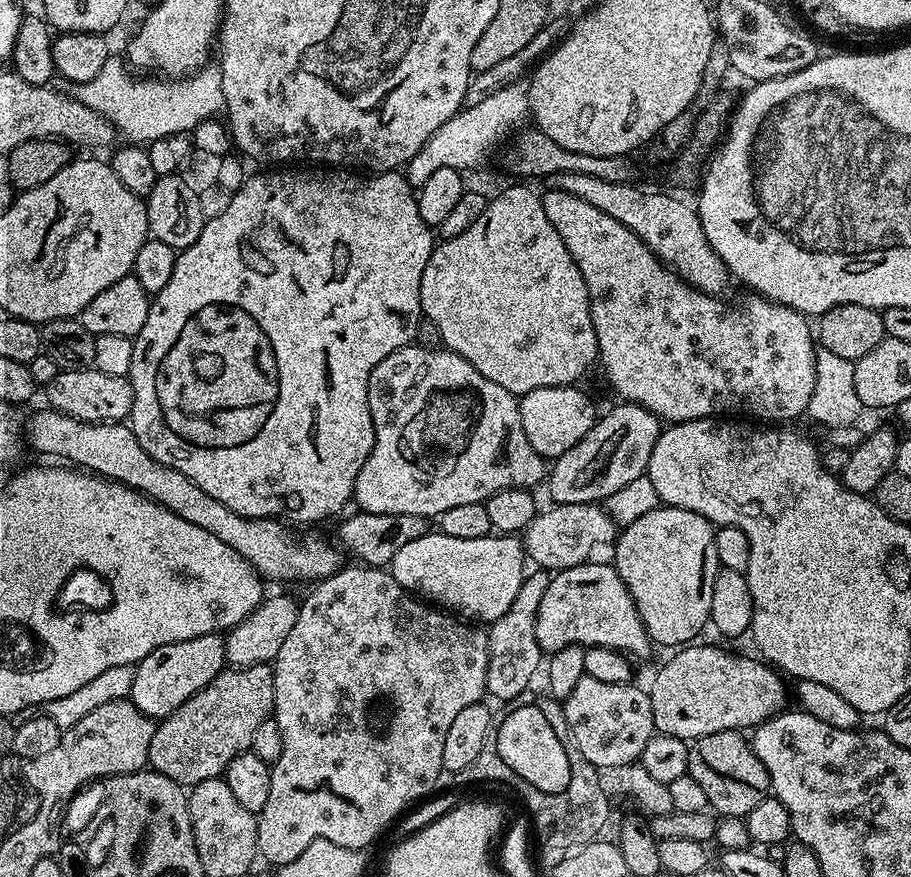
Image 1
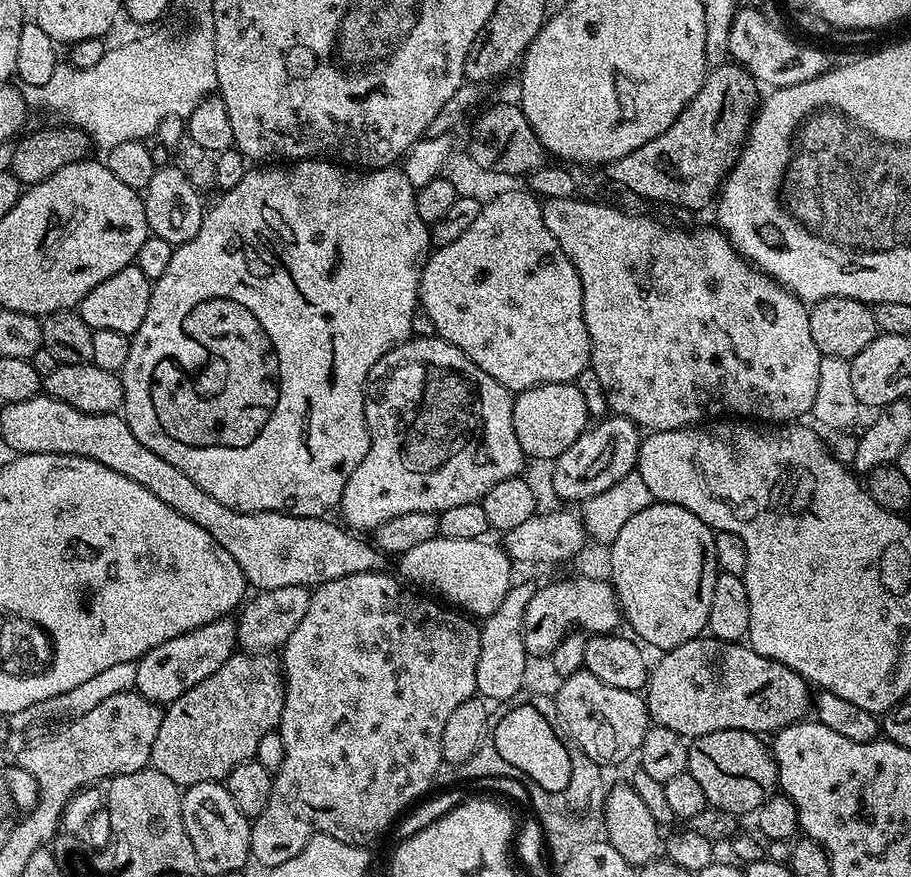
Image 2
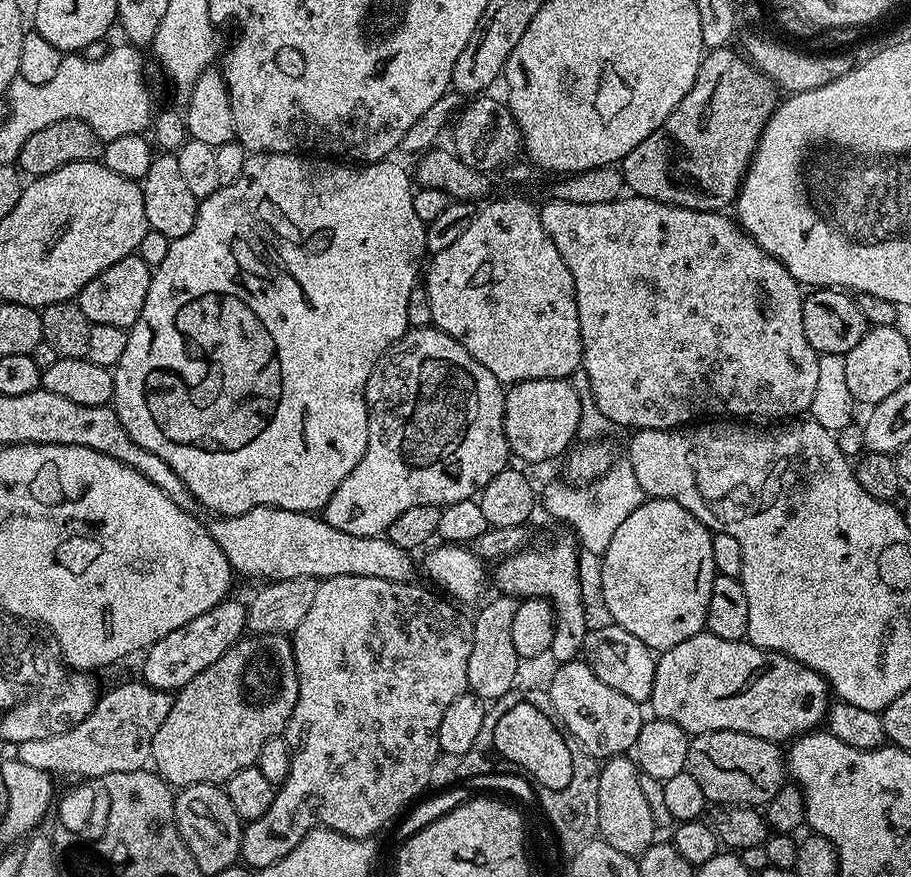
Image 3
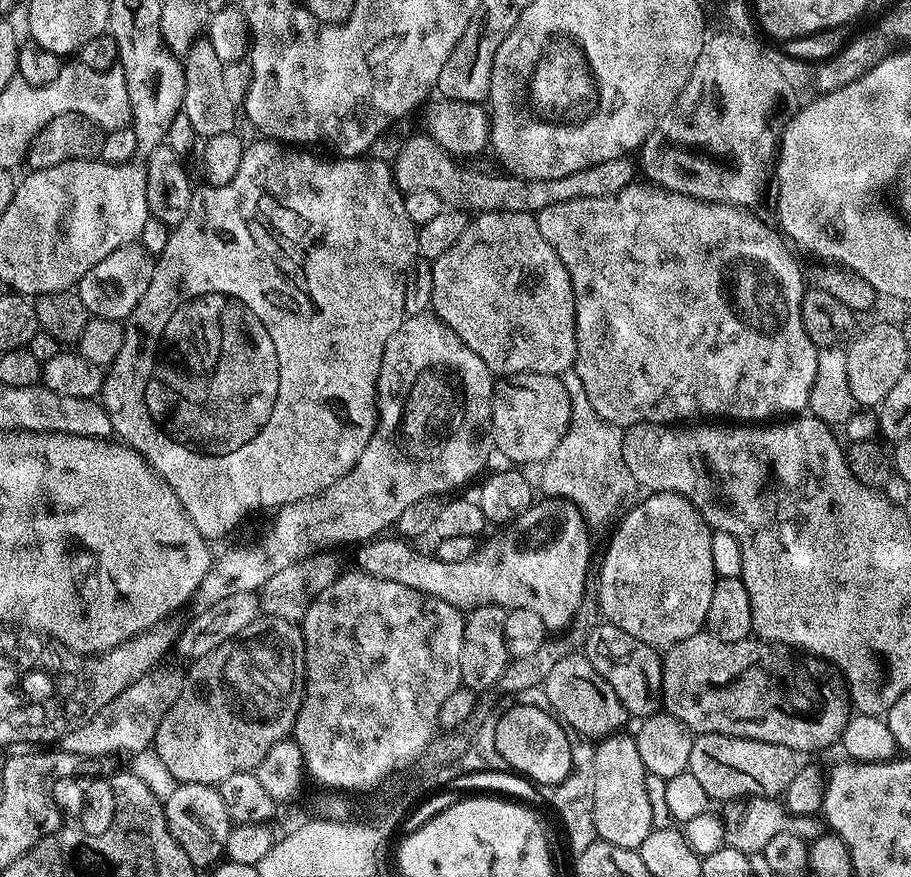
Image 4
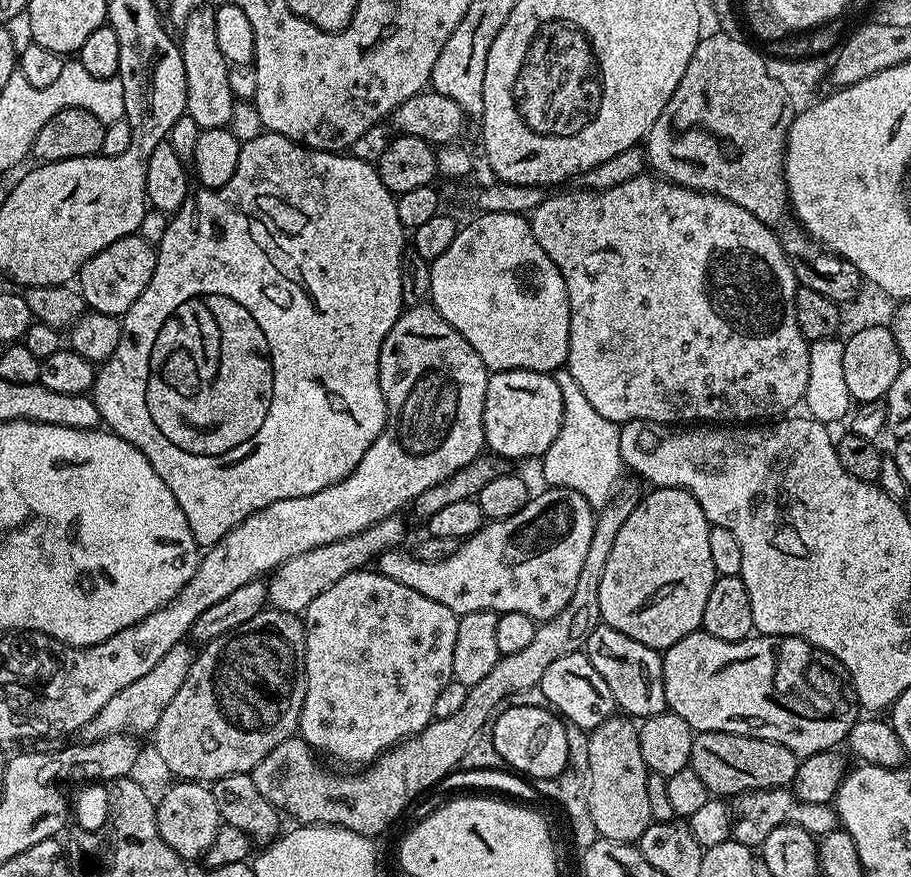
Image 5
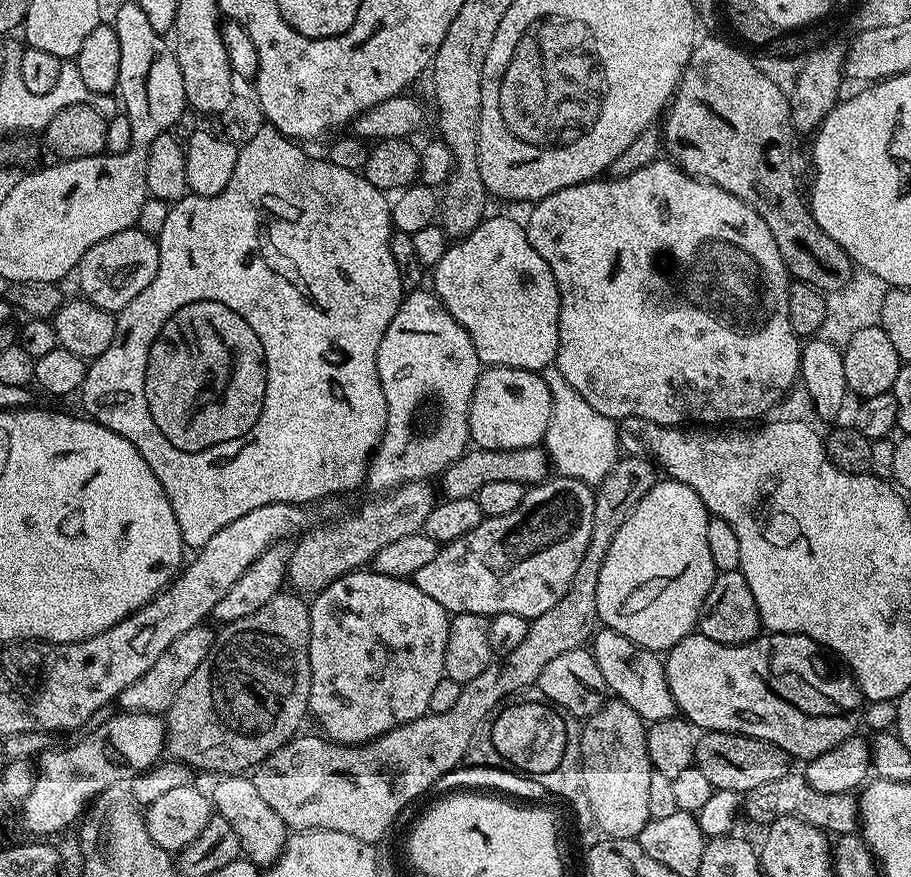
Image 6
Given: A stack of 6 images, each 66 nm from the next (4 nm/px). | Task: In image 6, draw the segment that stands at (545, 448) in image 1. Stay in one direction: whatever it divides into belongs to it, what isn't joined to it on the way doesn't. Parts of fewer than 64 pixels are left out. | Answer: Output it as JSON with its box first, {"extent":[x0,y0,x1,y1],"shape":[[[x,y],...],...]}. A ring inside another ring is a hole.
{"extent":[468,367,552,450],"shape":[[[485,367],[480,373],[468,411],[471,443],[490,450],[534,448],[543,441],[552,417],[550,386],[543,375],[521,368]]]}

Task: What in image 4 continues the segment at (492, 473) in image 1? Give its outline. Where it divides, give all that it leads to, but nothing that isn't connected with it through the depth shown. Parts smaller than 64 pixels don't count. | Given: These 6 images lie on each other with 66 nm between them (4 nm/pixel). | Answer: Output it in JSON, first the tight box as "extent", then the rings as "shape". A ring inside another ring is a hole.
{"extent":[194,314,494,609],"shape":[[[434,314],[410,317],[405,315],[402,326],[394,330],[386,350],[382,354],[382,366],[376,383],[376,429],[362,450],[362,458],[346,475],[338,478],[325,492],[311,500],[299,500],[282,506],[275,513],[276,521],[261,542],[260,548],[236,548],[217,559],[211,570],[202,578],[202,586],[196,591],[194,604],[197,609],[214,606],[230,594],[259,593],[261,588],[286,566],[311,555],[316,544],[359,545],[377,539],[387,528],[396,523],[398,514],[407,510],[413,502],[431,496],[440,498],[452,494],[455,488],[468,484],[485,471],[488,455],[493,455],[492,439],[492,393],[494,377],[492,371]]]}

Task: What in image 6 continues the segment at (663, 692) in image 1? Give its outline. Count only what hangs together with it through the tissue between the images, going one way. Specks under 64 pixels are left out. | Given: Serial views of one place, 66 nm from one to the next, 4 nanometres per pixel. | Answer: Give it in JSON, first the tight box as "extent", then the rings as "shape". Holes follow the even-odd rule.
{"extent":[663,632,866,762],"shape":[[[787,632],[761,634],[755,640],[745,644],[723,644],[722,642],[714,642],[705,636],[693,634],[682,638],[682,642],[678,642],[672,648],[669,648],[663,657],[663,662],[666,682],[670,686],[670,694],[674,698],[677,709],[683,713],[691,724],[695,724],[697,729],[710,732],[741,732],[744,736],[762,738],[766,742],[774,742],[774,746],[778,746],[783,752],[787,752],[789,757],[796,759],[797,756],[800,762],[807,762],[818,754],[826,754],[826,750],[834,750],[834,746],[838,746],[846,738],[857,735],[862,724],[862,709],[866,704],[863,692],[856,685],[851,675],[847,671],[841,670],[839,672],[838,669],[831,668],[820,655],[822,655],[820,645],[815,644],[809,636],[793,636]]]}

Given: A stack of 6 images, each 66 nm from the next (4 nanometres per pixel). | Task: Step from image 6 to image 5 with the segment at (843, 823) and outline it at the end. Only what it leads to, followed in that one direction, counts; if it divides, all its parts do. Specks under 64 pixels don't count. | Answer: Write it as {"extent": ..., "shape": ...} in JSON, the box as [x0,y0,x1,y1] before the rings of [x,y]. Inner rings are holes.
{"extent":[730,788,838,849],"shape":[[[759,788],[749,792],[739,792],[731,797],[730,815],[732,818],[731,839],[739,844],[745,844],[747,848],[759,849],[764,840],[774,830],[783,824],[796,824],[802,830],[811,832],[819,838],[828,832],[835,832],[838,821],[832,804],[811,804],[796,799],[795,792],[788,788]]]}

